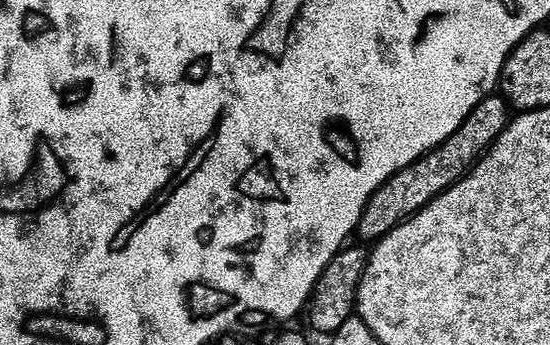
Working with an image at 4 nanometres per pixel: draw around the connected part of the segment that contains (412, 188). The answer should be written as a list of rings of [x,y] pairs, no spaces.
[[[490,96],[483,99],[471,112],[471,116],[454,132],[444,144],[431,154],[425,154],[417,162],[403,168],[384,186],[380,186],[371,196],[361,217],[356,233],[361,234],[362,243],[376,244],[389,235],[406,218],[418,214],[429,202],[434,202],[444,190],[450,190],[460,182],[475,163],[492,146],[493,141],[502,134],[511,121],[511,110],[504,97]]]

